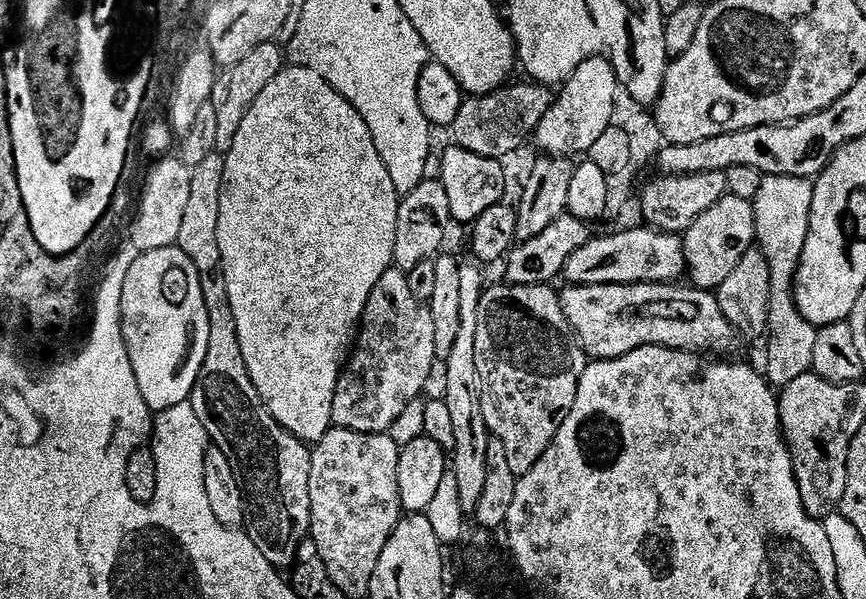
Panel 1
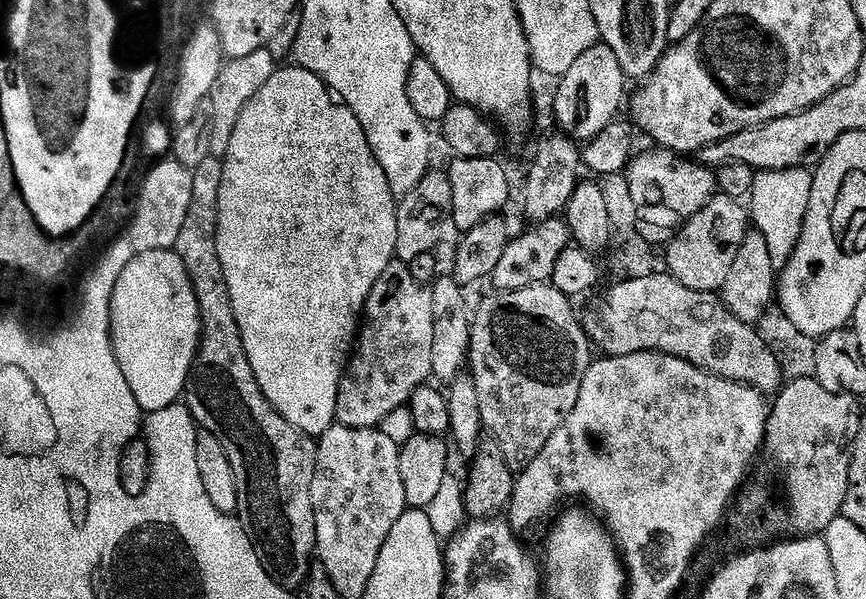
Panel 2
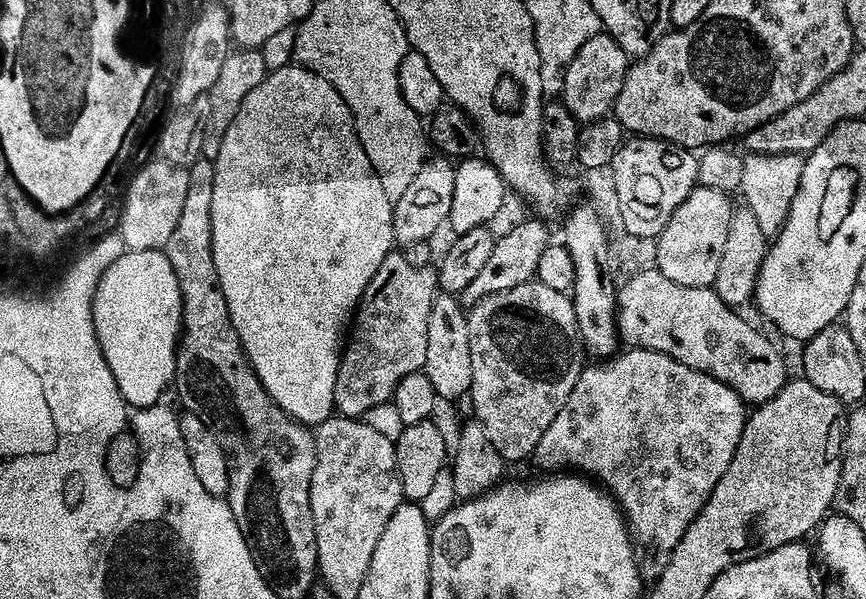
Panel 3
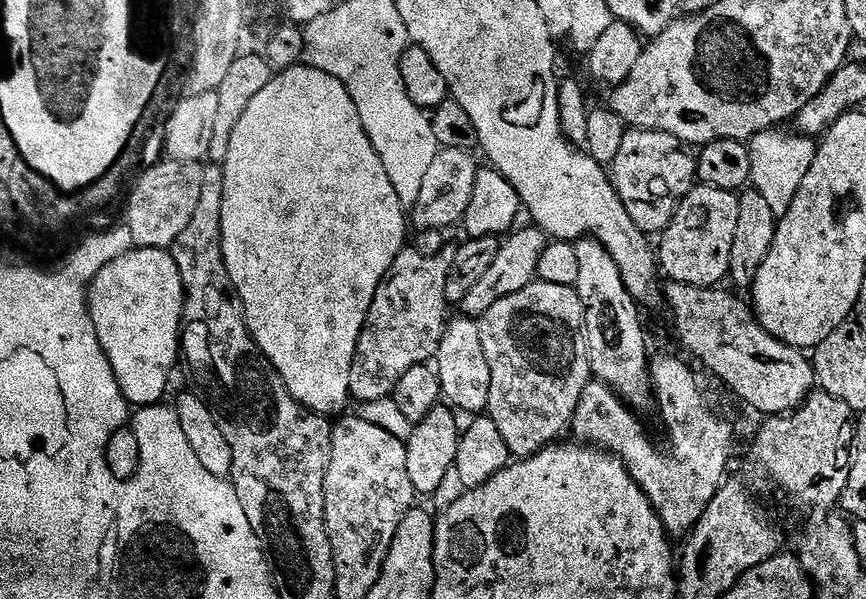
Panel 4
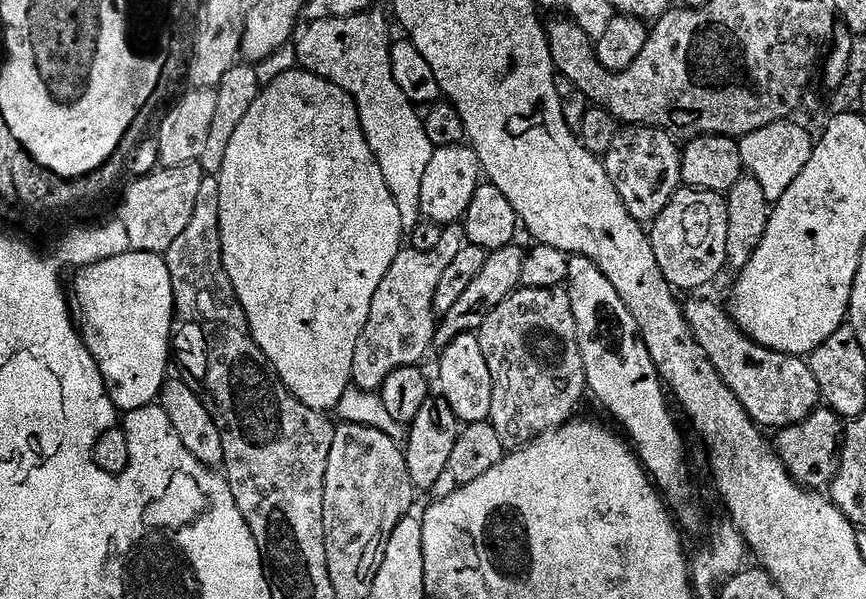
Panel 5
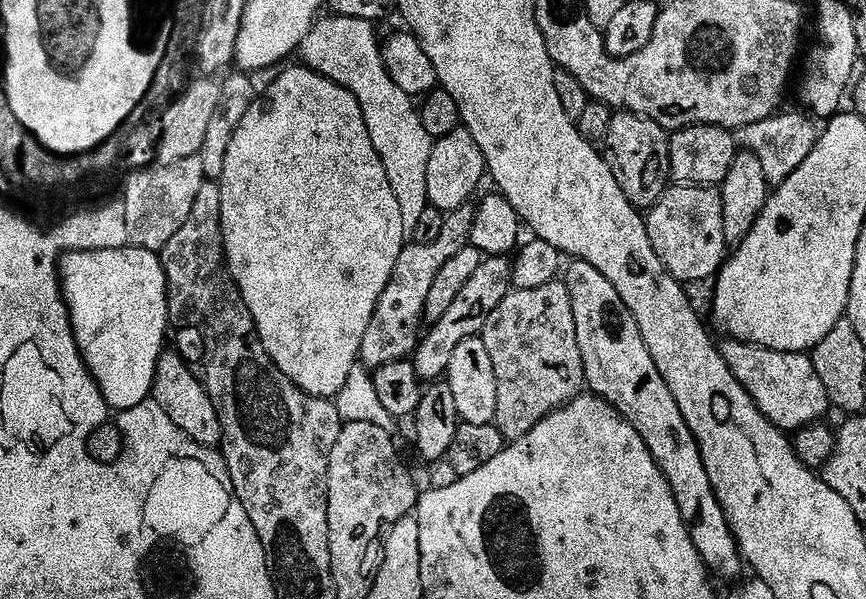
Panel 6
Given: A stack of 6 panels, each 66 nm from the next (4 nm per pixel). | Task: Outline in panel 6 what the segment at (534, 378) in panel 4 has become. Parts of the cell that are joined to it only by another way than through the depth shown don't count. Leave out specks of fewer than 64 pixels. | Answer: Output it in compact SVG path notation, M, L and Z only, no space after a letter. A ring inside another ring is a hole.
M553 282L534 290L516 288L509 292L502 306L498 306L494 314L490 314L482 339L486 342L490 362L494 362L494 376L498 378L498 414L495 426L504 435L505 441L511 442L530 434L530 430L534 430L538 422L585 391L582 350L578 350L574 306L570 302L567 283Z

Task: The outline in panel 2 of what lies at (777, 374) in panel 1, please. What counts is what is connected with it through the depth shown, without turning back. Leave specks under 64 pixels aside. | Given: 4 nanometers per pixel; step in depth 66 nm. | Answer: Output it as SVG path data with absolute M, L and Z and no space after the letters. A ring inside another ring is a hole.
M807 168L756 172L750 197L750 220L755 231L766 238L770 258L778 270L783 269L786 262L790 262L798 246L798 238L802 238L806 210L810 206L813 179L813 173Z

